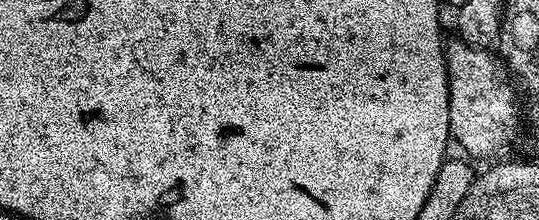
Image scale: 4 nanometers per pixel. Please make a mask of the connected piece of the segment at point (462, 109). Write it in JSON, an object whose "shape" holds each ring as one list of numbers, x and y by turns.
{"shape":[[458,39,448,40,443,54,449,87,449,127,454,144,459,144,468,153,464,153,468,158,480,157,481,160,487,161,483,163,510,158,511,148,515,145,515,136,519,133,521,101,517,96,516,86,505,76,505,69,500,58,491,49,478,49]]}

